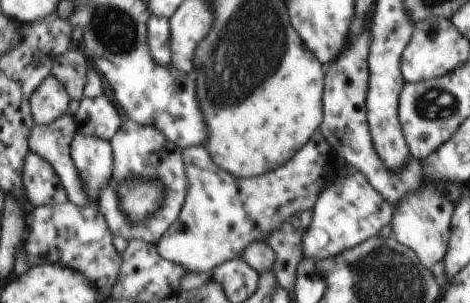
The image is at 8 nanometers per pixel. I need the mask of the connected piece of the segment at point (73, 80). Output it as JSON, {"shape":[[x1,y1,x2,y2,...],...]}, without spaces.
{"shape":[[73,46,56,57,51,74,66,87,73,100,79,100,85,93,87,69,86,54]]}

